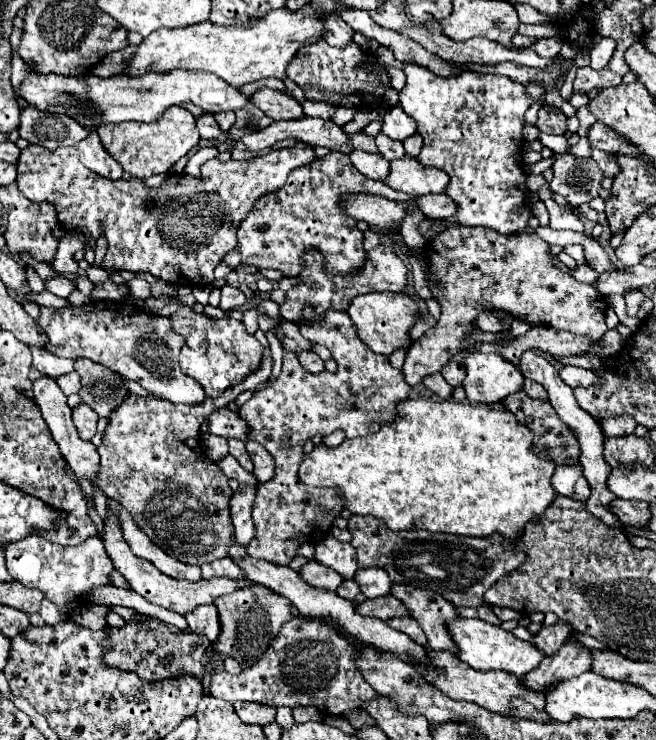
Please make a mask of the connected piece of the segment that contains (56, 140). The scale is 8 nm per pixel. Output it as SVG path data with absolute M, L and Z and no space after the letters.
M24 108L20 112L20 126L18 126L20 138L28 140L30 144L40 144L44 148L58 148L58 146L74 146L84 136L88 136L88 130L64 114L64 120L60 120L56 114L42 112L38 108Z

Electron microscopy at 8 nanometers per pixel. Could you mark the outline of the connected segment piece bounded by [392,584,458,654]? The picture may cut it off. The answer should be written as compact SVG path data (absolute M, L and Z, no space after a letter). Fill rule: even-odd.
M392 584L392 596L398 596L398 600L408 608L408 614L420 624L420 628L424 630L424 634L428 638L428 646L432 650L450 650L450 652L456 654L456 646L452 644L452 638L450 638L450 634L446 630L446 620L454 620L458 612L448 600L444 600L436 592L412 588L408 584Z

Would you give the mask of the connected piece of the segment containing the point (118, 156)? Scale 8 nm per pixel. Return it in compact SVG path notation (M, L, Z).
M180 106L168 108L158 120L150 124L144 124L144 122L100 124L96 132L102 140L102 146L108 150L108 154L114 160L120 162L124 172L138 176L138 178L150 178L154 174L168 174L170 166L174 166L182 156L186 156L200 140L196 132L194 116Z

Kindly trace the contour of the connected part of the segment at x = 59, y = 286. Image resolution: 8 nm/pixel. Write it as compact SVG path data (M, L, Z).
M58 276L58 278L46 278L44 280L44 286L48 292L60 296L60 298L68 298L74 290L76 290L76 284L64 276Z

